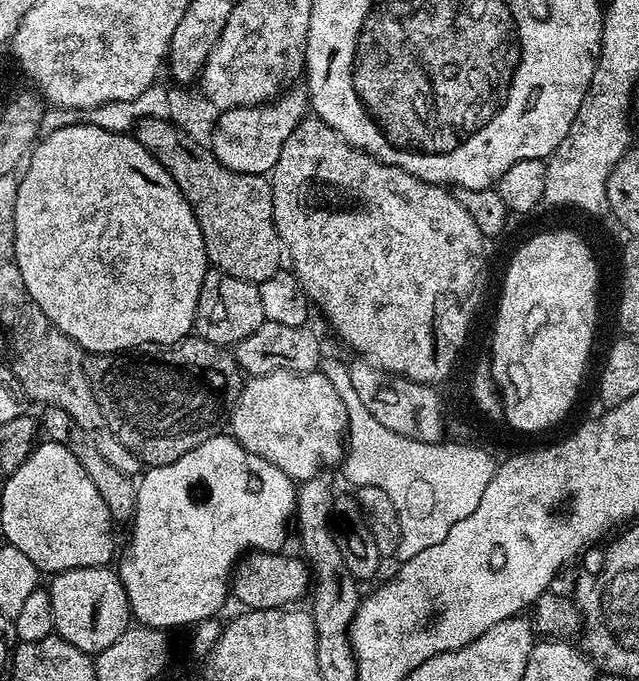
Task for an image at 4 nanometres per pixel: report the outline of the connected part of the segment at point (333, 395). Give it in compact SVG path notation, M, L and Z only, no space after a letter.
M271 372L245 379L230 413L231 435L244 448L278 466L293 482L319 476L331 464L339 465L346 451L348 411L335 383L322 373Z

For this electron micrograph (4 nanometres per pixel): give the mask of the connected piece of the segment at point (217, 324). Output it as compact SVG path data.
M210 270L202 278L202 290L198 290L195 335L206 342L235 346L250 338L250 334L254 334L254 330L258 330L258 326L262 326L264 322L262 298L257 285L215 270Z

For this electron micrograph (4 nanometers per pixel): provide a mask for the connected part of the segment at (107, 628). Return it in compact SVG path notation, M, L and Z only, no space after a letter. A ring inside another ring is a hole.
M101 566L58 572L51 577L52 585L46 588L54 614L55 635L89 654L106 650L106 646L118 642L133 619L132 607L124 584L120 581L120 573L113 569L111 572L110 569Z

